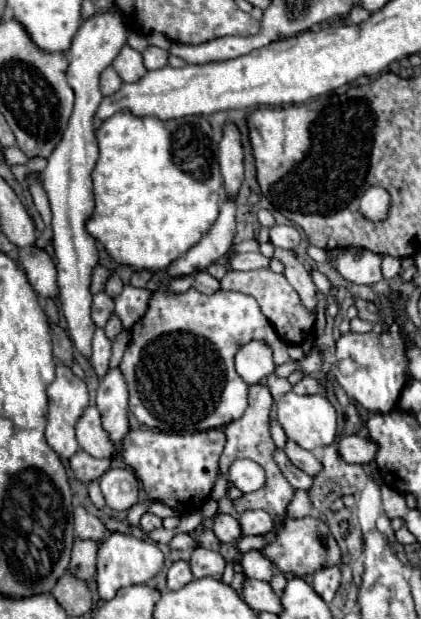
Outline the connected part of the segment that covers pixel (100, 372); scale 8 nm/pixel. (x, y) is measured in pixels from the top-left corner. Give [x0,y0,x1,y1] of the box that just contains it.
[91,329,111,379]

